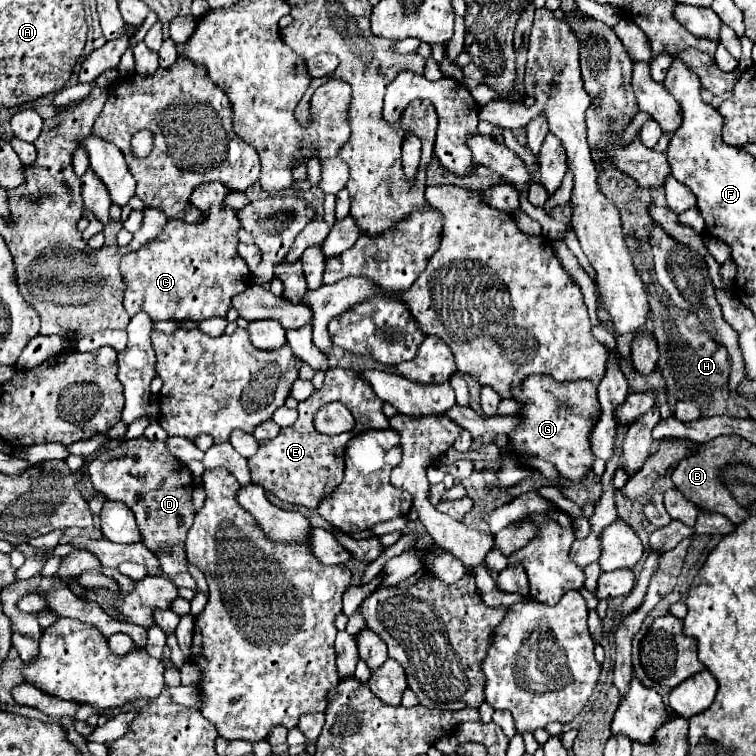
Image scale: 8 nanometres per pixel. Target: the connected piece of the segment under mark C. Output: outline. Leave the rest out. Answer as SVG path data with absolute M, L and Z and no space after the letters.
M216 182L202 184L200 188L196 188L196 192L192 192L190 200L192 204L196 204L196 208L208 212L208 218L204 224L168 220L160 236L156 236L154 240L144 244L144 248L126 254L120 260L120 272L126 284L124 308L128 316L146 312L152 320L176 320L176 322L180 320L202 322L212 316L226 316L226 312L230 310L232 296L244 292L250 286L250 270L236 252L236 244L238 244L236 232L240 230L240 224L236 224L236 212L222 206L222 200L226 194L228 190L222 188L222 184L216 184Z

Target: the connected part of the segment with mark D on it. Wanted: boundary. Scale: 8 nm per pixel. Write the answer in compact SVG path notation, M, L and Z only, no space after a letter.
M140 436L98 456L90 464L88 472L96 490L100 490L108 500L124 502L134 512L142 542L158 558L160 570L170 576L176 586L194 590L196 582L188 572L184 556L184 540L196 518L192 506L194 480L188 466L174 458L164 442Z

